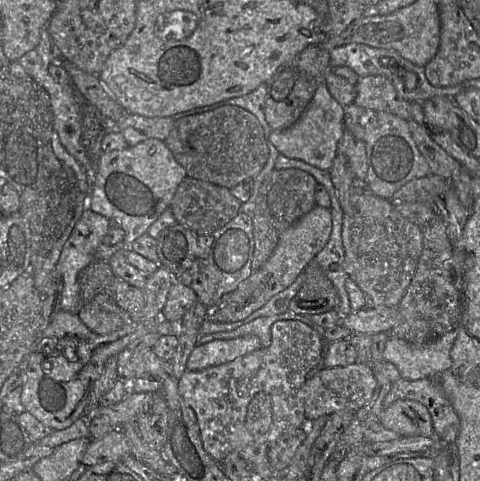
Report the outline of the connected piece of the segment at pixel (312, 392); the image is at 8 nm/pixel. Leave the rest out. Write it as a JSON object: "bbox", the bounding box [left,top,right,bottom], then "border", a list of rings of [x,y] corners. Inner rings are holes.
{"bbox":[302,362,377,421],"border":[[[356,362],[347,366],[323,368],[302,386],[305,417],[307,421],[312,421],[338,411],[356,412],[370,401],[376,387],[377,380],[367,364]]]}

